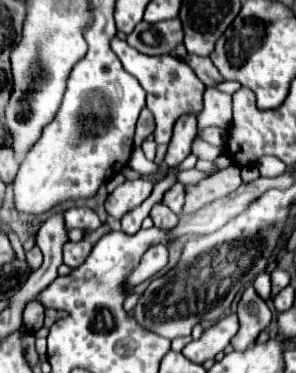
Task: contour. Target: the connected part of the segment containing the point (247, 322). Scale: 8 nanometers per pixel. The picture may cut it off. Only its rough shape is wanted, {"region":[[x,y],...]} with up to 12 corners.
{"region":[[249,285],[239,299],[239,333],[231,341],[245,351],[269,325],[269,305]]}

